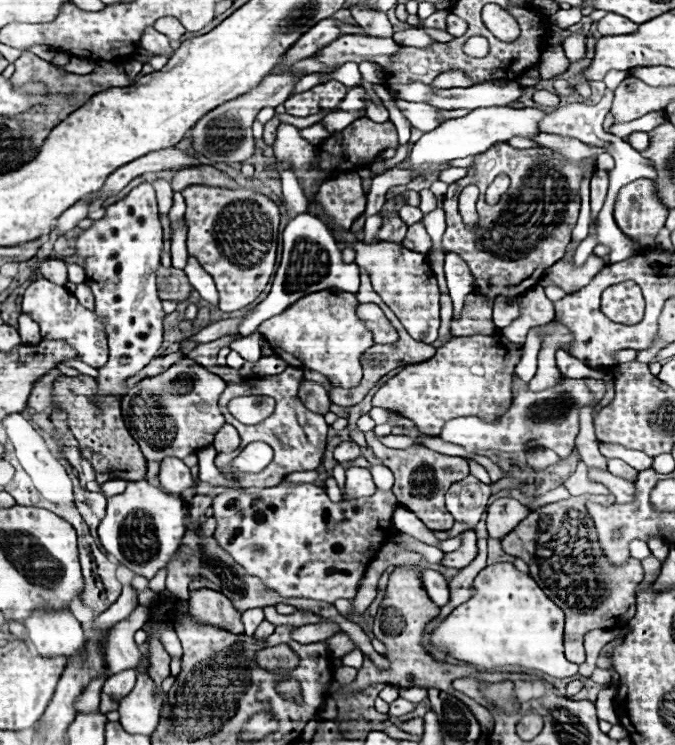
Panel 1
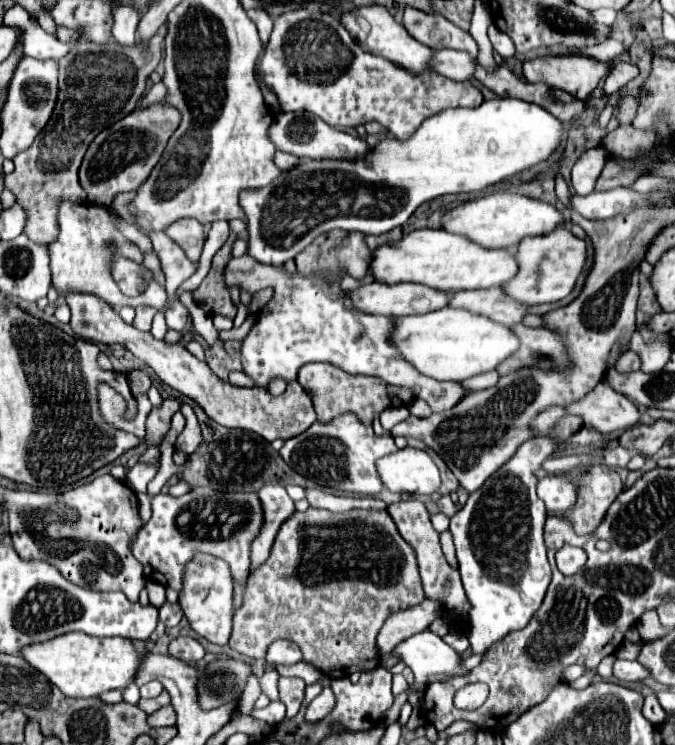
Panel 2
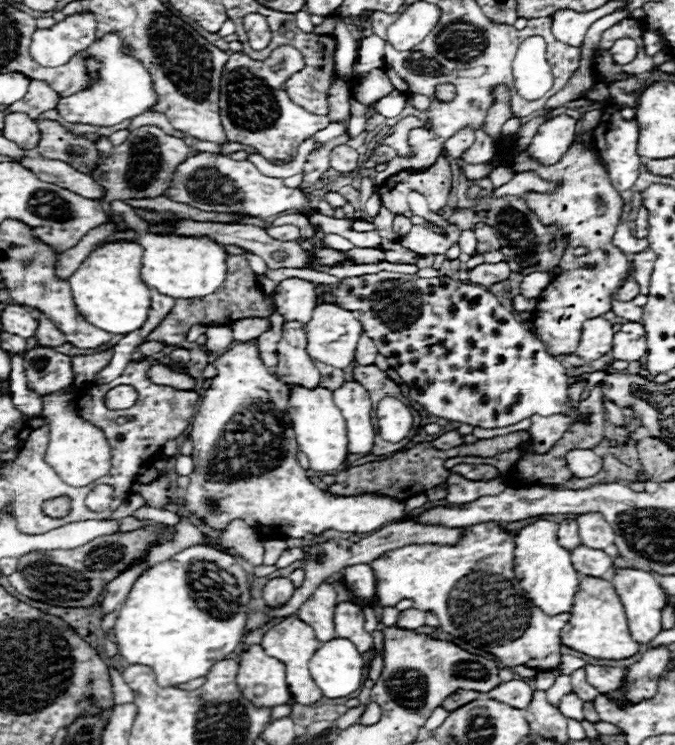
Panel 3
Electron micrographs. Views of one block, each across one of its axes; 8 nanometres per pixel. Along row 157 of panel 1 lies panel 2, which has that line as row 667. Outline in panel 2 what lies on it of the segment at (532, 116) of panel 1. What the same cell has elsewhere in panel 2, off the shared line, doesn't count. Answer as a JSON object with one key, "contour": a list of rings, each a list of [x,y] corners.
{"contour":[[[424,630],[424,632],[420,632],[420,634],[414,634],[414,636],[408,638],[408,640],[404,640],[402,644],[396,646],[396,652],[400,654],[400,660],[406,662],[406,666],[410,666],[410,670],[414,673],[415,679],[413,684],[410,685],[403,694],[394,699],[393,705],[383,717],[383,724],[385,726],[393,724],[399,719],[401,707],[408,701],[409,694],[414,690],[424,690],[426,684],[428,684],[428,680],[430,680],[430,676],[436,676],[436,674],[466,676],[466,674],[470,672],[470,670],[464,666],[462,656],[460,656],[454,648],[450,648],[438,634],[434,634],[434,632],[430,632],[430,630]]]}

